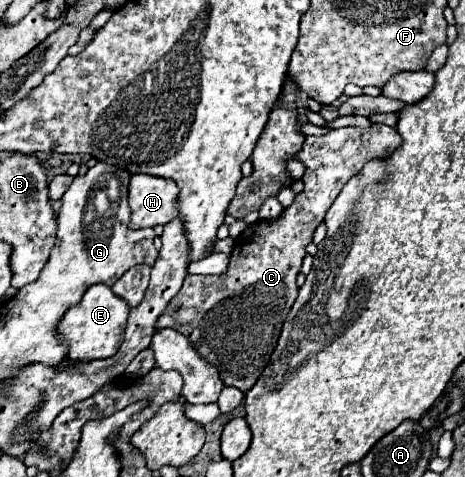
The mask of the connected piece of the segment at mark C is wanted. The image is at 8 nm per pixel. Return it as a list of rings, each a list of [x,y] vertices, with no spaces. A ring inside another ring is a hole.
[[[380,123],[370,127],[342,127],[326,135],[308,135],[294,159],[306,165],[304,189],[276,219],[248,225],[234,243],[228,271],[222,275],[188,275],[182,289],[168,303],[156,329],[172,327],[186,335],[198,353],[212,363],[224,385],[250,391],[262,375],[276,347],[282,325],[296,301],[296,277],[308,243],[326,211],[362,165],[374,157],[388,157],[402,143],[396,129]]]

